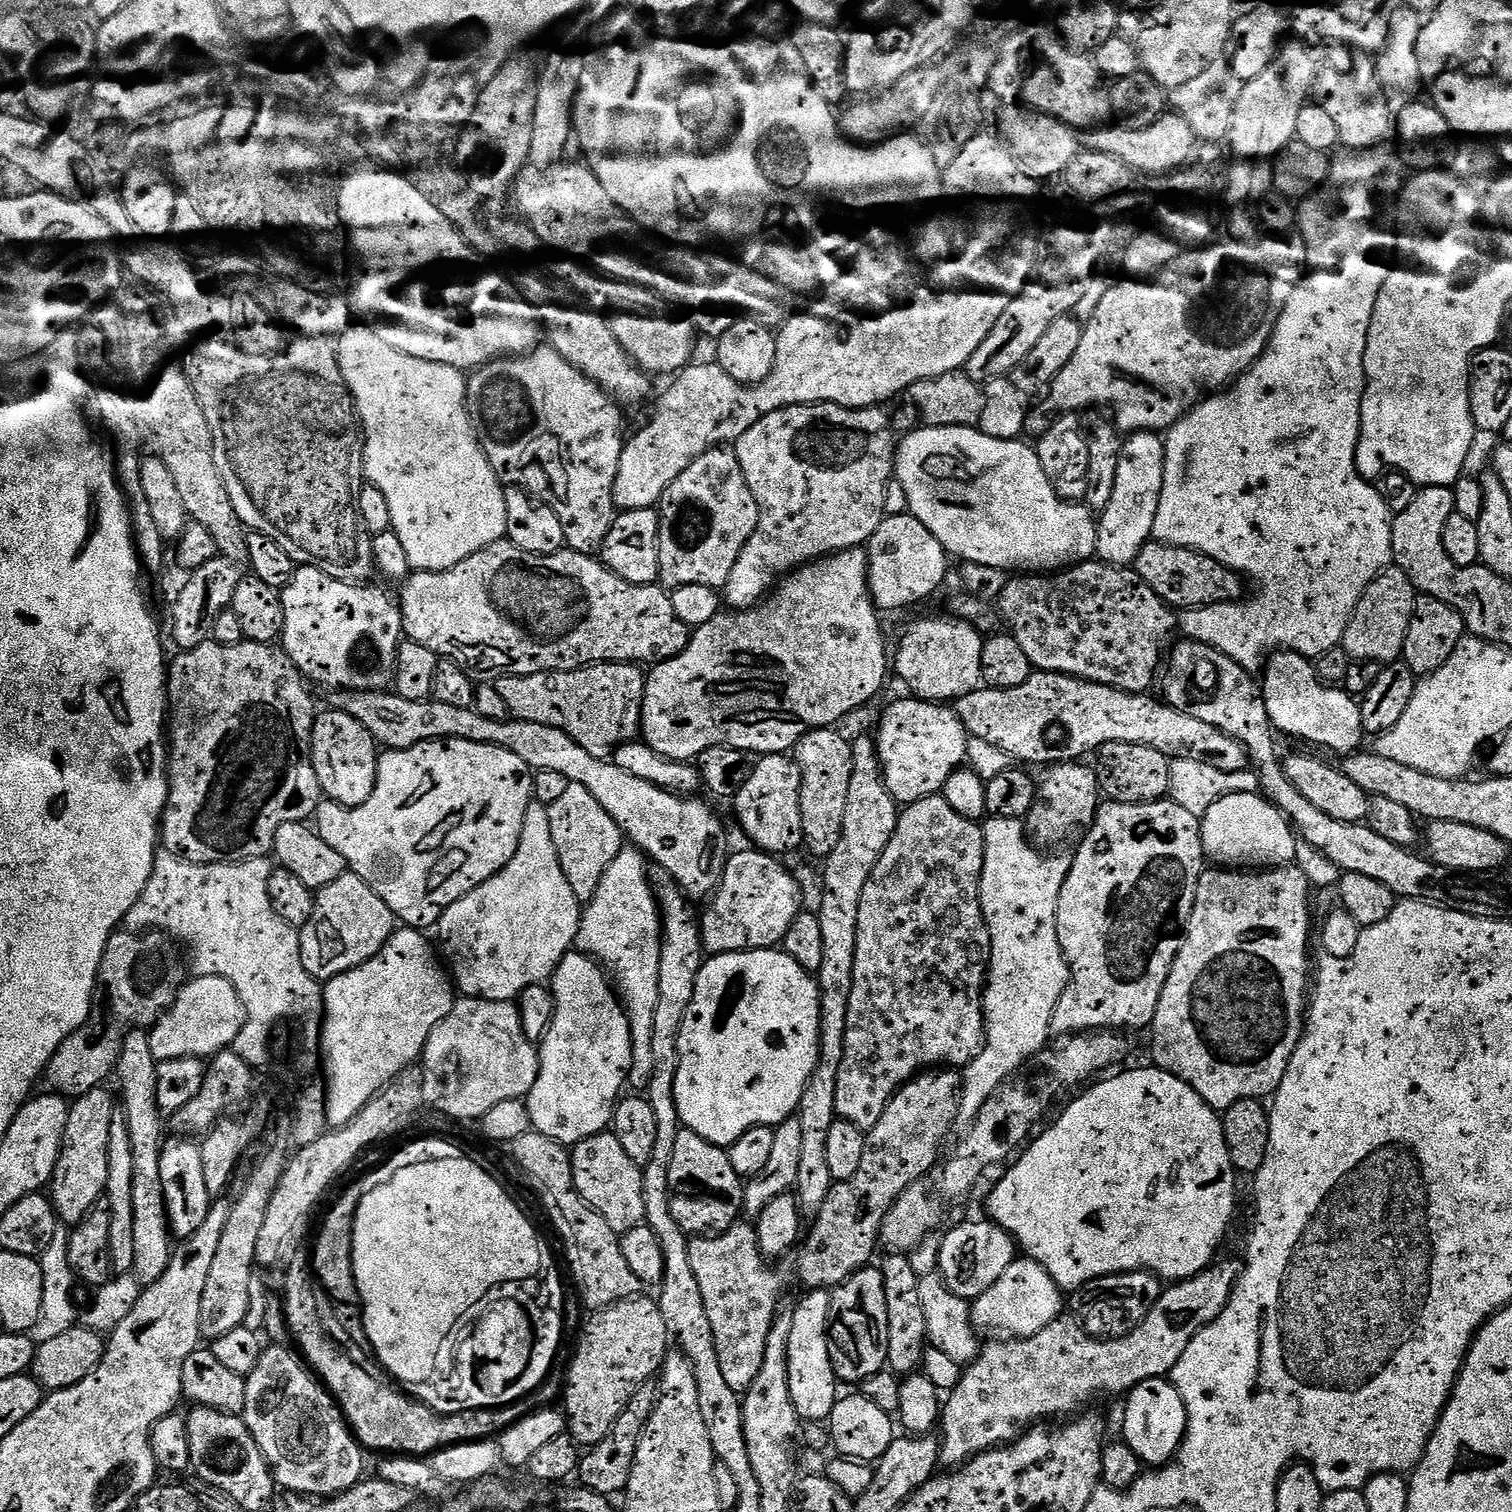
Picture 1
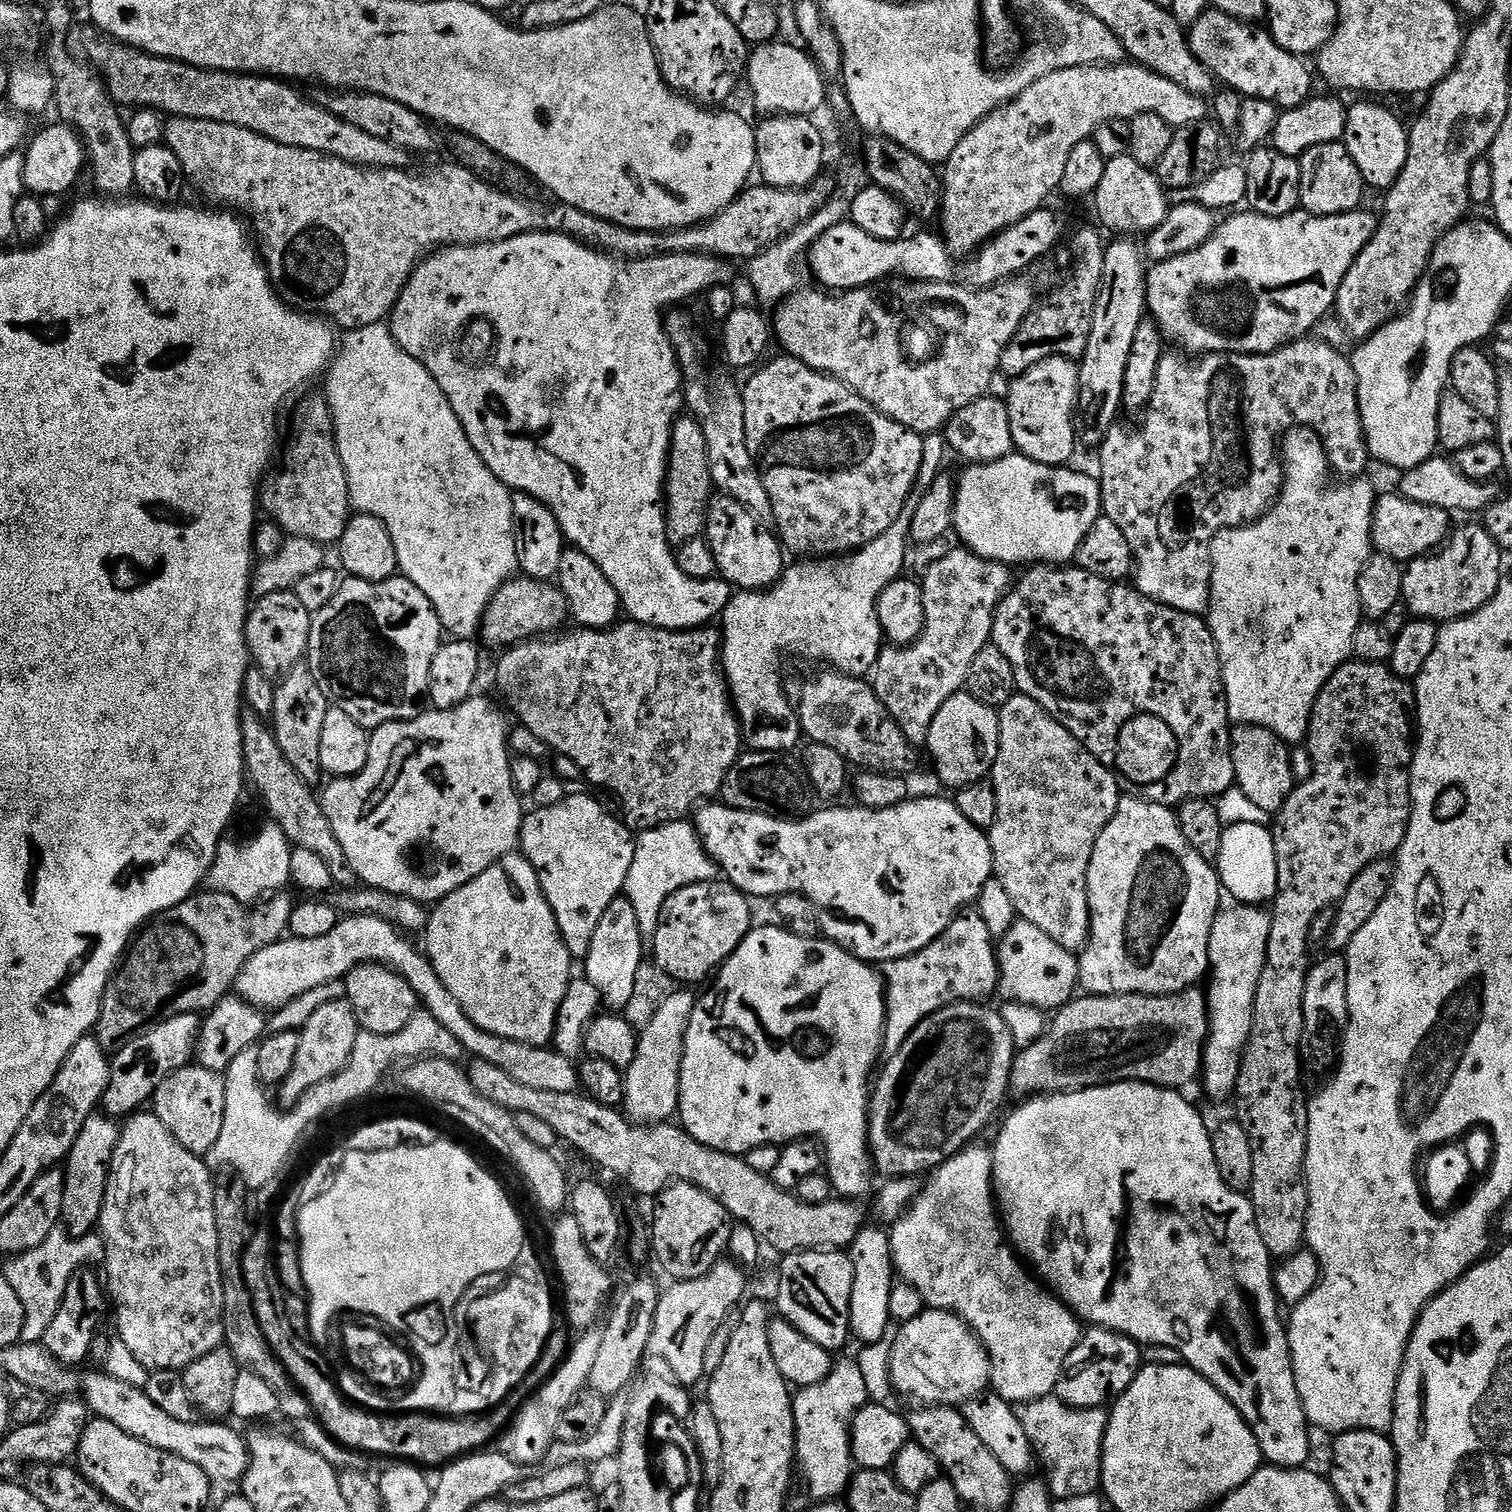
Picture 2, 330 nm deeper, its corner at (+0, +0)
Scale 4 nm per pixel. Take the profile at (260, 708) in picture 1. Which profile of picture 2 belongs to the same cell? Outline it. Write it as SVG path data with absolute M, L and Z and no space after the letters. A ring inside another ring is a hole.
M308 667L295 668L279 681L270 724L282 752L293 764L294 770L307 782L315 782L322 776L318 742L322 739L322 722L326 719L329 707L328 700L322 694L318 682L314 682L314 674Z

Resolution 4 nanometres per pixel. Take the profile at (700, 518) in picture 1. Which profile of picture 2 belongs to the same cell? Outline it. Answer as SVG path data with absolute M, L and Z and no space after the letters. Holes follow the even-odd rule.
M713 495L704 536L714 554L719 579L728 581L733 589L767 590L784 574L786 552L776 532L734 498Z

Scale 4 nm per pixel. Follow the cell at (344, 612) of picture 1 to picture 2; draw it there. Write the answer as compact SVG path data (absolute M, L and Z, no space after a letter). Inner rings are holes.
M403 574L382 582L348 578L341 583L338 594L330 598L330 603L313 615L306 667L314 674L314 682L318 682L331 707L346 710L358 726L375 730L384 724L413 720L422 714L420 703L425 703L430 666L441 643L440 619L430 598Z

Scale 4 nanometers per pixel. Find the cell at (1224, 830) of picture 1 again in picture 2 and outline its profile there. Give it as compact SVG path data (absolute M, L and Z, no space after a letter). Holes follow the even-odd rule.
M1229 823L1222 834L1222 846L1214 867L1220 874L1220 883L1223 891L1233 896L1233 901L1253 906L1264 906L1275 897L1278 886L1278 866L1274 854L1272 833L1267 827L1260 824L1231 824Z

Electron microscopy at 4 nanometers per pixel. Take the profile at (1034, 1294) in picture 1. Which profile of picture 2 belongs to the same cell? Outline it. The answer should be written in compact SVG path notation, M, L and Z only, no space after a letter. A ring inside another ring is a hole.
M928 1308L918 1318L899 1325L898 1331L888 1356L888 1376L902 1395L913 1396L924 1406L963 1406L991 1385L988 1352L961 1316Z

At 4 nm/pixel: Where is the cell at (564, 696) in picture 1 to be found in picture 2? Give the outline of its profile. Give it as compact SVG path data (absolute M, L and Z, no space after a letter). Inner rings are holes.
M635 622L617 623L606 629L580 628L576 632L565 631L555 638L533 638L523 644L511 645L496 664L496 684L508 703L507 711L517 716L526 730L531 730L537 738L542 738L546 746L556 755L565 756L596 788L605 788L612 796L620 799L619 811L626 827L634 834L649 832L663 824L683 820L693 815L701 802L711 801L720 796L726 782L726 774L742 754L742 733L740 719L728 694L728 685L722 671L722 632L719 627L702 628L655 628L649 624Z

